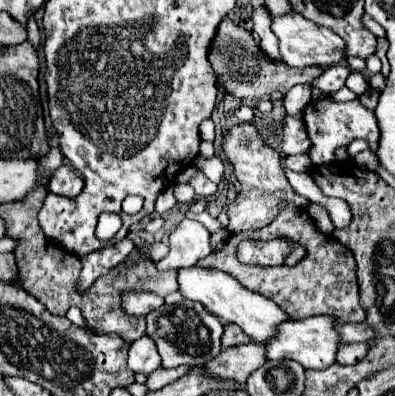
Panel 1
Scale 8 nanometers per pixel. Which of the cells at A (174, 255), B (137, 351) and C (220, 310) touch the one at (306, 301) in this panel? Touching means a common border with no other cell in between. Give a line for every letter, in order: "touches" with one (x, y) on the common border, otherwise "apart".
A: touches (202, 257)
B: apart
C: touches (247, 287)

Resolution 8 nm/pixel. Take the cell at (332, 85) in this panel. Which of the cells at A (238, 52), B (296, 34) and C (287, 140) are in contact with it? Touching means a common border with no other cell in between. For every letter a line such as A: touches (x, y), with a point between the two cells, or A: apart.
A: touches (318, 75)
B: touches (334, 64)
C: apart

